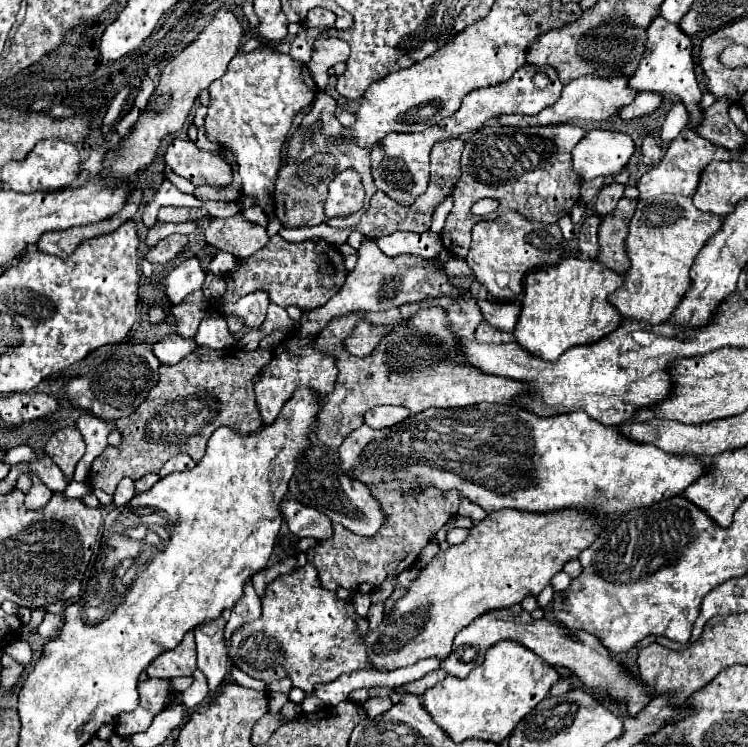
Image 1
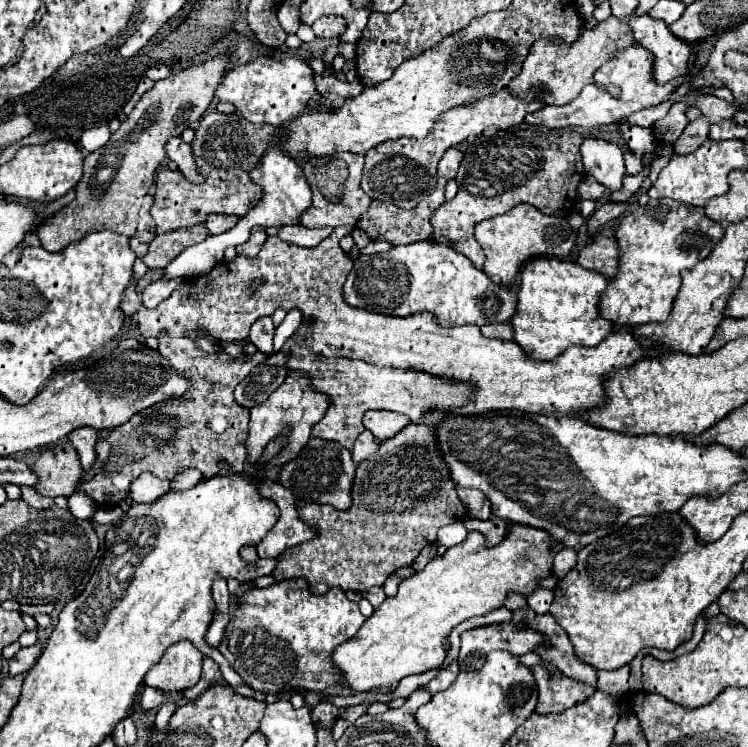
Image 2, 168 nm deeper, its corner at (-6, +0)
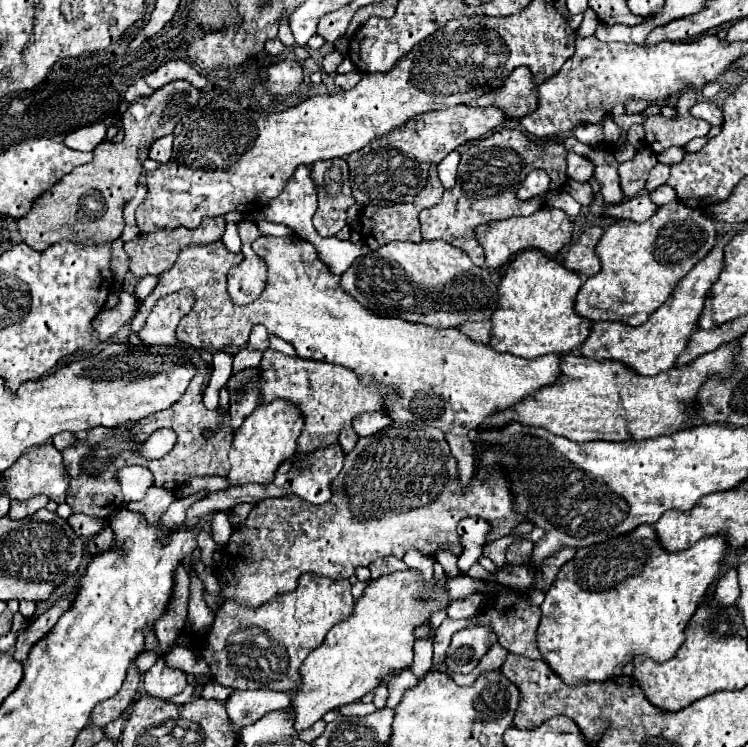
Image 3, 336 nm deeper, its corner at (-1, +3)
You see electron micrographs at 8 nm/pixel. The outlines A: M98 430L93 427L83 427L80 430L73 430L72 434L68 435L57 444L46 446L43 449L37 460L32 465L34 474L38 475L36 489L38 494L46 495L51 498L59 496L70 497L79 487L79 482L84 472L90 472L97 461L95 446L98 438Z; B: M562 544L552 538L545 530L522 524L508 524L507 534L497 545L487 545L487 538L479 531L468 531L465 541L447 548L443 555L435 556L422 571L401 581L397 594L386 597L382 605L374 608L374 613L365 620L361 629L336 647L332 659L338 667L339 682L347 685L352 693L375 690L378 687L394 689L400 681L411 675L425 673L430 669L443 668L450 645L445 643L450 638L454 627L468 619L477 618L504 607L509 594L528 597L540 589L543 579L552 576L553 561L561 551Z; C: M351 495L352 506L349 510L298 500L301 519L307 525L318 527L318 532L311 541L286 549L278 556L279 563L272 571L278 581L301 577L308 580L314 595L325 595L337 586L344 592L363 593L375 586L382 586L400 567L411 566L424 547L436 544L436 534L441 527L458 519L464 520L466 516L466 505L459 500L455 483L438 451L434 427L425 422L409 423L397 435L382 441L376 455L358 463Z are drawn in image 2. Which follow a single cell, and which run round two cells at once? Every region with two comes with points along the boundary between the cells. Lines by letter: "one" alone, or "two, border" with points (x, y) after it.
A: two, border (67, 439), (77, 453), (83, 472)
B: one
C: one

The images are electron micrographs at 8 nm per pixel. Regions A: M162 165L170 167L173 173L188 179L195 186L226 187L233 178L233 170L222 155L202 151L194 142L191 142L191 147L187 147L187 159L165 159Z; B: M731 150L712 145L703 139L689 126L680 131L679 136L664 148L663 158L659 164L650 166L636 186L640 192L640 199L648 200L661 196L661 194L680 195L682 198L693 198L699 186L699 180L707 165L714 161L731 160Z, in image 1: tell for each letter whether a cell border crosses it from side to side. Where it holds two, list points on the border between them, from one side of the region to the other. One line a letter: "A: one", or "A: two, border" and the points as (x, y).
A: one
B: one

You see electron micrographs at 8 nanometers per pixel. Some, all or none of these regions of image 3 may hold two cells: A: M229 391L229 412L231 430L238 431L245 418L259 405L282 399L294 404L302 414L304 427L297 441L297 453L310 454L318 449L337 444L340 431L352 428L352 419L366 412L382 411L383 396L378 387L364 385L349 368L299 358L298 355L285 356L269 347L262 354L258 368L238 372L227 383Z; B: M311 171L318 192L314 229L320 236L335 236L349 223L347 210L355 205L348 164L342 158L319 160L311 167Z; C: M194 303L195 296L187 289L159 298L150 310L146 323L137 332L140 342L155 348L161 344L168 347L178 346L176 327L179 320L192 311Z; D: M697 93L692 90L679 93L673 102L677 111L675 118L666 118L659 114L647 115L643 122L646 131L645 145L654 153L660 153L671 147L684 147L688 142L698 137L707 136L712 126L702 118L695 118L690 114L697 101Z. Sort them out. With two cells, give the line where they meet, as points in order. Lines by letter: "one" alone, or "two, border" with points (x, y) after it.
A: two, border (258, 368), (256, 378), (258, 381), (259, 404)
B: one
C: one
D: one

